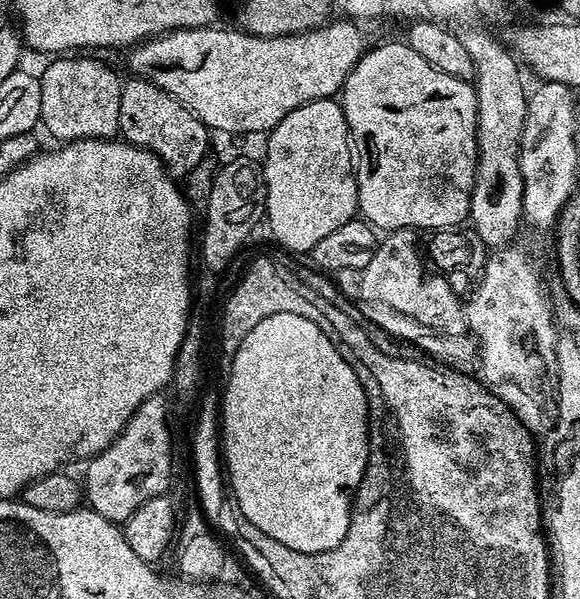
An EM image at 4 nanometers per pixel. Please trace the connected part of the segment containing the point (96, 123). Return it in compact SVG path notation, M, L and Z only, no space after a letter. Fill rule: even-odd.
M67 54L55 58L39 76L41 86L41 128L55 142L106 140L119 131L121 90L124 81L107 64L90 60L87 54Z

